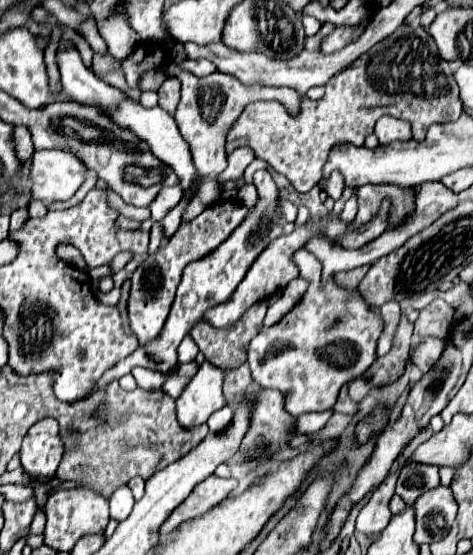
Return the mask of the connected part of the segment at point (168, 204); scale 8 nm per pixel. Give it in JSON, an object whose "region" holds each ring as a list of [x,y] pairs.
{"region":[[[173,186],[173,188],[163,188],[163,192],[159,192],[159,196],[151,202],[151,220],[147,220],[144,224],[141,224],[140,229],[142,231],[150,231],[151,224],[155,220],[163,220],[167,216],[167,212],[177,206],[177,202],[181,200],[183,196],[183,190],[179,186]]]}

